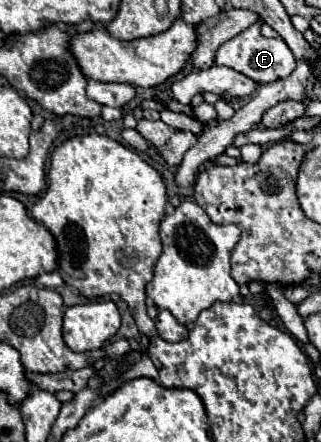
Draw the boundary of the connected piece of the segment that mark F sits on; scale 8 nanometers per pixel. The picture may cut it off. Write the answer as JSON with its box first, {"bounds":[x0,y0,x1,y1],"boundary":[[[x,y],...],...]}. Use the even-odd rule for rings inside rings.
{"bounds":[215,23,295,85],"boundary":[[[253,23],[243,33],[239,33],[237,37],[229,39],[227,43],[223,43],[219,47],[217,57],[215,57],[215,65],[231,67],[231,69],[243,73],[245,77],[253,79],[257,85],[263,85],[263,83],[273,83],[277,79],[287,77],[295,69],[295,57],[293,57],[291,49],[287,47],[287,43],[283,39],[267,39],[267,37],[263,37],[261,27]]]}

